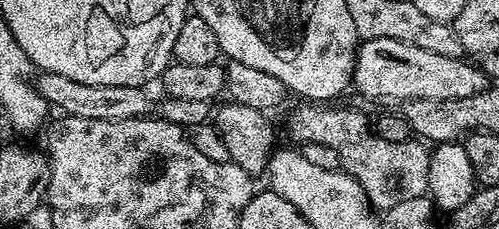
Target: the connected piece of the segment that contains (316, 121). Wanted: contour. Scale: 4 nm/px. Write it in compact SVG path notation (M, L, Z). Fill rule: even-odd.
M299 102L299 105L287 116L287 132L293 139L299 140L300 145L320 143L329 146L337 153L340 159L340 169L347 172L365 190L372 208L386 210L398 206L408 198L421 198L427 195L429 182L429 158L431 157L428 145L412 138L405 142L385 142L376 134L372 121L367 120L363 112L355 108L331 108L335 106L320 106L315 102Z

